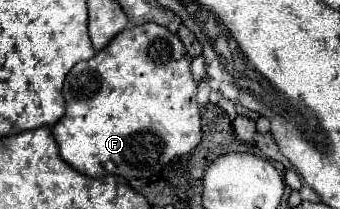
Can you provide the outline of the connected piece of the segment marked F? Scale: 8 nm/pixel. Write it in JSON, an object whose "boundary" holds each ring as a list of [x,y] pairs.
{"boundary":[[[146,22],[140,26],[132,26],[122,30],[120,34],[116,34],[106,48],[102,48],[100,52],[96,52],[94,58],[78,62],[66,76],[64,80],[64,100],[66,100],[66,112],[64,116],[52,126],[52,134],[56,138],[56,144],[60,148],[60,156],[64,158],[64,162],[68,162],[72,168],[80,170],[82,174],[88,176],[104,176],[104,174],[118,174],[124,178],[148,178],[152,174],[158,174],[172,158],[176,156],[184,156],[188,152],[192,152],[200,138],[202,138],[202,118],[200,118],[200,106],[194,100],[196,98],[196,82],[190,74],[190,62],[192,56],[186,52],[186,48],[182,46],[180,38],[176,34],[172,34],[170,30],[166,30],[160,24],[154,22]]]}

